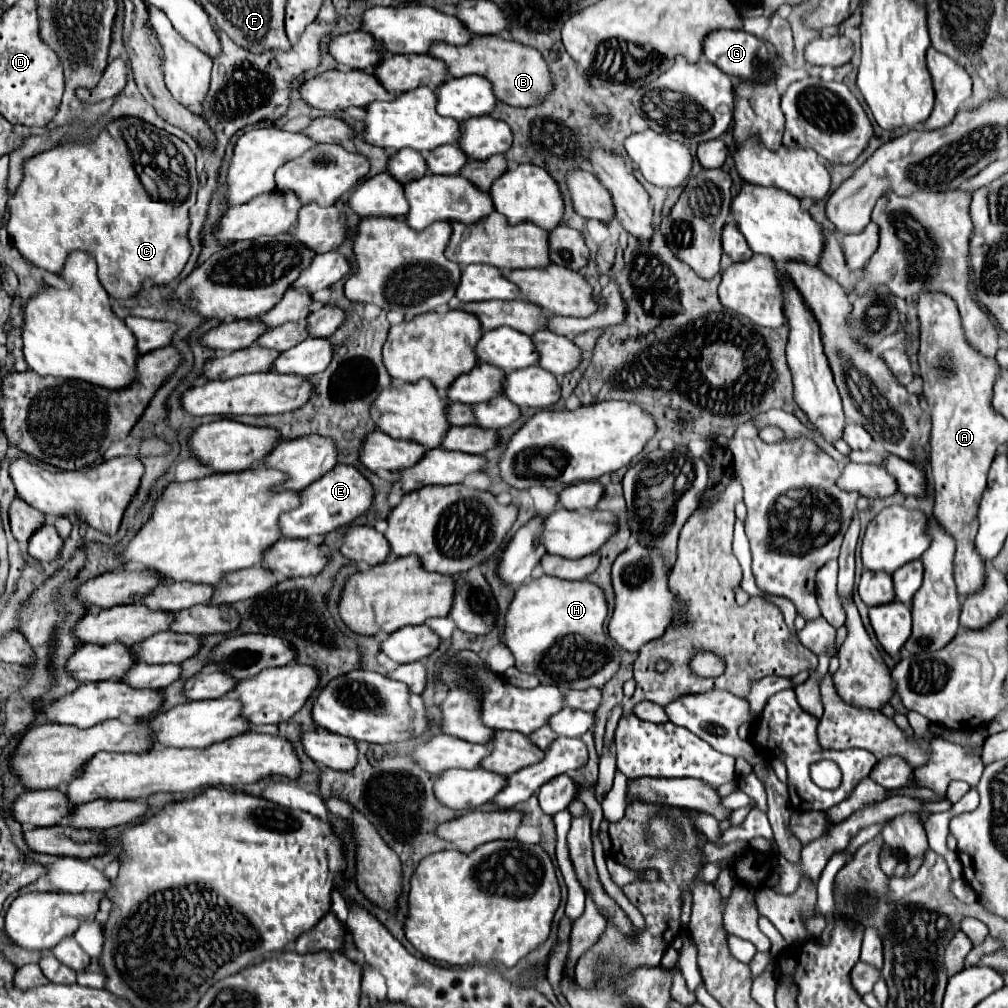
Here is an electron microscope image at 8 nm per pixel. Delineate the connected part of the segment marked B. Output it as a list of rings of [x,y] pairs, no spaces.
[[[474,35],[462,47],[454,47],[448,43],[432,43],[430,55],[442,59],[452,77],[464,77],[472,73],[486,77],[492,83],[496,99],[512,107],[536,105],[552,89],[550,71],[540,51],[534,47],[526,47],[518,41],[506,41],[496,35]]]

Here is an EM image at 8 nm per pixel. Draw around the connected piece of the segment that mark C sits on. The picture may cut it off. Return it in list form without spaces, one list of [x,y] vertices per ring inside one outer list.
[[[120,117],[112,123],[108,123],[104,127],[104,131],[100,131],[94,139],[90,141],[64,141],[58,147],[52,147],[48,151],[42,151],[40,155],[34,155],[30,159],[24,161],[22,165],[22,181],[16,187],[16,191],[12,193],[12,197],[8,199],[8,235],[12,239],[12,245],[22,253],[22,257],[26,261],[30,261],[36,267],[42,267],[50,273],[58,273],[64,265],[64,259],[70,251],[74,249],[84,249],[90,251],[96,257],[98,263],[98,279],[104,285],[104,289],[108,291],[110,297],[116,299],[126,299],[136,295],[142,287],[152,287],[152,285],[164,285],[170,283],[174,277],[178,277],[178,273],[184,269],[188,257],[190,257],[190,241],[188,241],[188,209],[194,205],[196,201],[196,189],[198,189],[198,177],[196,177],[196,157],[190,151],[190,147],[178,139],[172,133],[166,133],[138,117]]]

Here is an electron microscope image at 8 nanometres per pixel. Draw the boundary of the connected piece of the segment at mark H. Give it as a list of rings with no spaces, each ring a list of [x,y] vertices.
[[[538,577],[516,589],[506,611],[504,645],[514,655],[514,667],[522,673],[534,673],[542,685],[558,685],[560,689],[602,689],[620,665],[620,653],[616,653],[616,645],[602,629],[606,615],[606,599],[598,585],[590,581]]]

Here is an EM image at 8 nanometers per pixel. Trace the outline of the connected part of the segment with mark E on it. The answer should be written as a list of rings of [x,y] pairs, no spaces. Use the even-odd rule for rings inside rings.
[[[336,465],[332,471],[328,471],[320,479],[316,479],[312,485],[302,489],[298,495],[300,495],[300,505],[296,509],[282,513],[282,517],[278,521],[282,537],[308,539],[314,535],[326,535],[338,527],[350,525],[372,503],[370,483],[352,465]]]

